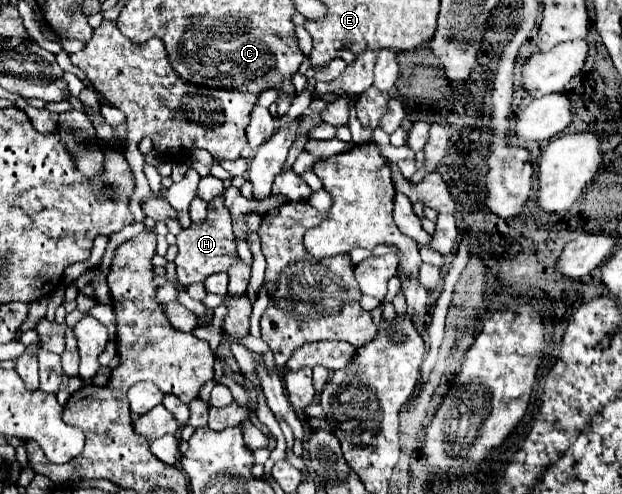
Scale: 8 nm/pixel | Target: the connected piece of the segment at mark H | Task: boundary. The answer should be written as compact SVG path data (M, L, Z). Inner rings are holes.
M215 196L207 204L207 218L203 224L191 224L189 228L183 228L177 234L177 280L183 286L189 286L193 282L203 282L207 276L215 272L225 272L229 266L237 262L237 238L233 232L233 220L229 210L225 208L223 196Z

